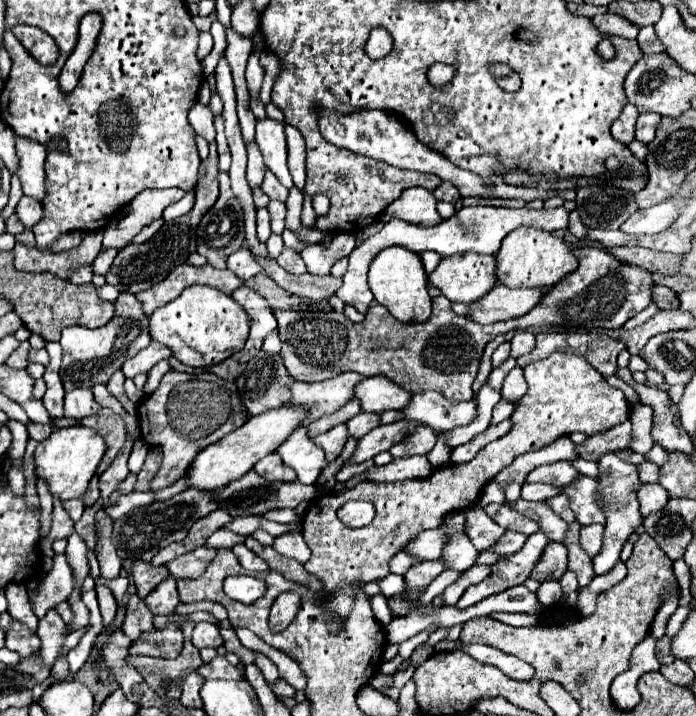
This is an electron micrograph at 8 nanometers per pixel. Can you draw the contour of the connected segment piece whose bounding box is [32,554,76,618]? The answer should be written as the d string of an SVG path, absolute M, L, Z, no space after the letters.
M64 554L54 556L54 568L46 574L44 584L36 590L36 600L32 604L34 614L42 618L50 608L70 598L70 592L74 590L74 570L68 566L68 560Z

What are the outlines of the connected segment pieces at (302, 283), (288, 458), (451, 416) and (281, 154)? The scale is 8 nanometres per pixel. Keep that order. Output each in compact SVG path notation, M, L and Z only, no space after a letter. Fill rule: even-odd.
M254 256L256 262L264 268L264 272L280 286L284 288L286 292L290 294L298 294L302 298L308 298L308 300L324 300L328 296L332 296L340 286L342 286L342 278L334 278L330 274L326 276L314 276L314 274L302 274L302 276L296 276L296 274L290 274L286 272L276 260L272 258L260 258L260 256Z
M306 428L292 432L290 438L276 448L276 454L280 454L282 462L296 472L302 484L314 484L320 470L328 464L322 448L306 436Z
M434 390L416 392L410 398L410 404L400 410L404 420L422 422L434 428L436 432L446 432L456 426L468 424L476 416L476 400L454 404L452 400L444 398Z
M272 118L260 120L256 124L256 142L262 150L266 168L290 190L294 188L292 176L286 166L286 136L284 136L284 126Z

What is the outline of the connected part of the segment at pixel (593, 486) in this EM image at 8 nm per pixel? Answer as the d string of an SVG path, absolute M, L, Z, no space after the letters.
M580 476L572 486L562 488L562 492L570 496L570 506L580 524L584 526L606 524L604 506L600 504L600 498L598 498L598 480Z

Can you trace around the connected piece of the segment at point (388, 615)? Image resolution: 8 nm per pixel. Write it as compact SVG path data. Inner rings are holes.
M380 594L380 596L370 598L370 602L372 602L372 610L374 610L376 620L378 620L382 626L386 626L386 624L392 620L392 612L390 612L390 608L388 608L388 600Z

